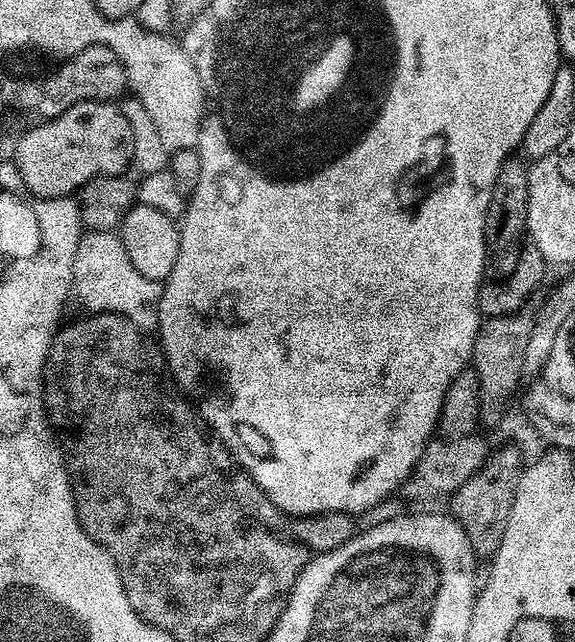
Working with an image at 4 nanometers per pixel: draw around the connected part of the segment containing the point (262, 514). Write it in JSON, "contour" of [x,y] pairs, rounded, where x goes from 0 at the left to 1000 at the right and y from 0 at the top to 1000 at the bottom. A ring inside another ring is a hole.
{"contour":[[[370,684],[362,693],[362,706],[365,720],[372,720],[372,726],[390,745],[390,755],[397,759],[400,776],[407,776],[421,801],[438,815],[518,844],[543,863],[588,857],[588,850],[609,844],[614,835],[621,833],[621,812],[603,798],[562,798],[551,804],[504,804],[483,788],[477,788],[477,782],[459,768],[456,757],[449,757],[449,751],[442,751],[437,738],[412,723],[402,701],[386,687]]]}

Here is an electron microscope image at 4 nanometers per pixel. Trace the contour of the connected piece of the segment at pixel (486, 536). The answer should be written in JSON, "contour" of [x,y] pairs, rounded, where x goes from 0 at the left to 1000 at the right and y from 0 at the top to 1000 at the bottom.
{"contour":[[[877,692],[871,698],[857,696],[842,724],[837,726],[793,766],[784,768],[786,791],[783,801],[810,826],[810,838],[817,838],[817,850],[830,868],[854,869],[863,864],[873,844],[873,832],[880,832],[880,813],[887,807],[887,788],[894,782],[894,763],[901,763],[901,745],[908,734],[904,704],[890,692]]]}

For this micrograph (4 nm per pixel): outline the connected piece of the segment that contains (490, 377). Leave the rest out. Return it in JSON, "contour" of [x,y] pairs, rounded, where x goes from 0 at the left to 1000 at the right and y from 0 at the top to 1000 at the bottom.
{"contour":[[[906,483],[885,492],[850,492],[840,500],[824,526],[824,545],[817,562],[835,603],[835,659],[845,668],[863,667],[877,654],[875,636],[890,623],[890,609],[913,584],[911,547],[922,526],[927,488]]]}

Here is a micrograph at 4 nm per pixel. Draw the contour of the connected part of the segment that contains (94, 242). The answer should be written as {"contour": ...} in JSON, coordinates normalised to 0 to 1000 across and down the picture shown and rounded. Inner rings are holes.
{"contour":[[[202,361],[141,366],[136,396],[129,396],[123,453],[130,466],[139,466],[153,478],[155,488],[195,486],[219,495],[252,520],[270,519],[277,512],[280,438],[254,433],[233,421]]]}

